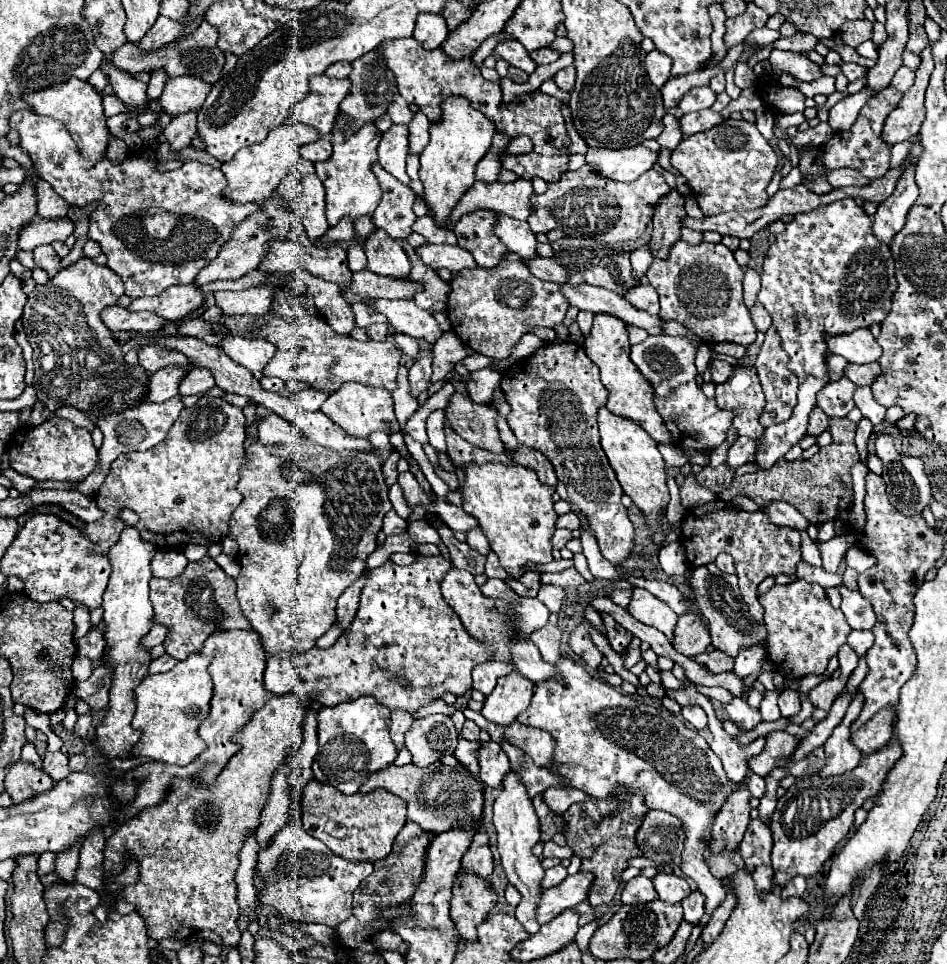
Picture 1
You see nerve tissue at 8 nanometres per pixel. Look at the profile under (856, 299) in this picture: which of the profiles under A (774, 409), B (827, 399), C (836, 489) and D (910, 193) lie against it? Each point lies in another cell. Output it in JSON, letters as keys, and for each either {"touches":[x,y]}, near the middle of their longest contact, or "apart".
{"A":{"touches":[792,373]},"B":{"touches":[820,390]},"C":{"touches":[772,466]},"D":{"touches":[875,235]}}

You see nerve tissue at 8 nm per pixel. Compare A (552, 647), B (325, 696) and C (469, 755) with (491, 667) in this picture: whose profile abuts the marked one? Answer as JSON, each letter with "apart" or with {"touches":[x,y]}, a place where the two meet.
{"A":"apart","B":{"touches":[473,667]},"C":"apart"}

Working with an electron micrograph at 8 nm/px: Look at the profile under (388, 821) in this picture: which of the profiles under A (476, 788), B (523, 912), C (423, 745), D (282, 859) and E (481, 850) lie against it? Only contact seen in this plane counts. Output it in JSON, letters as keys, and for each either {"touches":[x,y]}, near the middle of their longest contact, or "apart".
{"A":{"touches":[385,790]},"B":"apart","C":"apart","D":{"touches":[328,846]},"E":"apart"}

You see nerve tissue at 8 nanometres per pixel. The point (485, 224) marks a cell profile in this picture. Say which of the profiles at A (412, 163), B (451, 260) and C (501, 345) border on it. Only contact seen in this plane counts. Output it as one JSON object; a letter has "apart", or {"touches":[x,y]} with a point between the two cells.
{"A":"apart","B":{"touches":[469,252]},"C":{"touches":[491,267]}}

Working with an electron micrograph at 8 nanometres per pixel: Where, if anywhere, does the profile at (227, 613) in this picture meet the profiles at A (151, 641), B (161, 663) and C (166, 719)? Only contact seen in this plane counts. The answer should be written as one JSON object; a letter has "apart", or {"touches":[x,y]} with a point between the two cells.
{"A":{"touches":[163,626]},"B":{"touches":[171,656]},"C":{"touches":[189,654]}}

